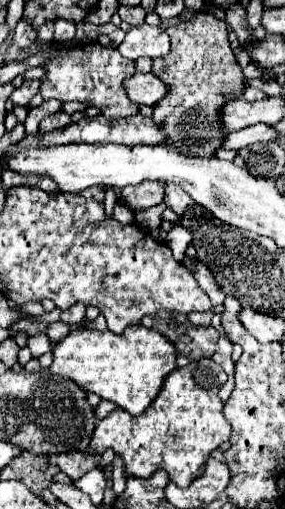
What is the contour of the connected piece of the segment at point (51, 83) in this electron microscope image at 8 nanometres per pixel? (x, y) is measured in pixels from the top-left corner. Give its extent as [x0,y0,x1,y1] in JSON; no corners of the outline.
[41,43,139,121]

